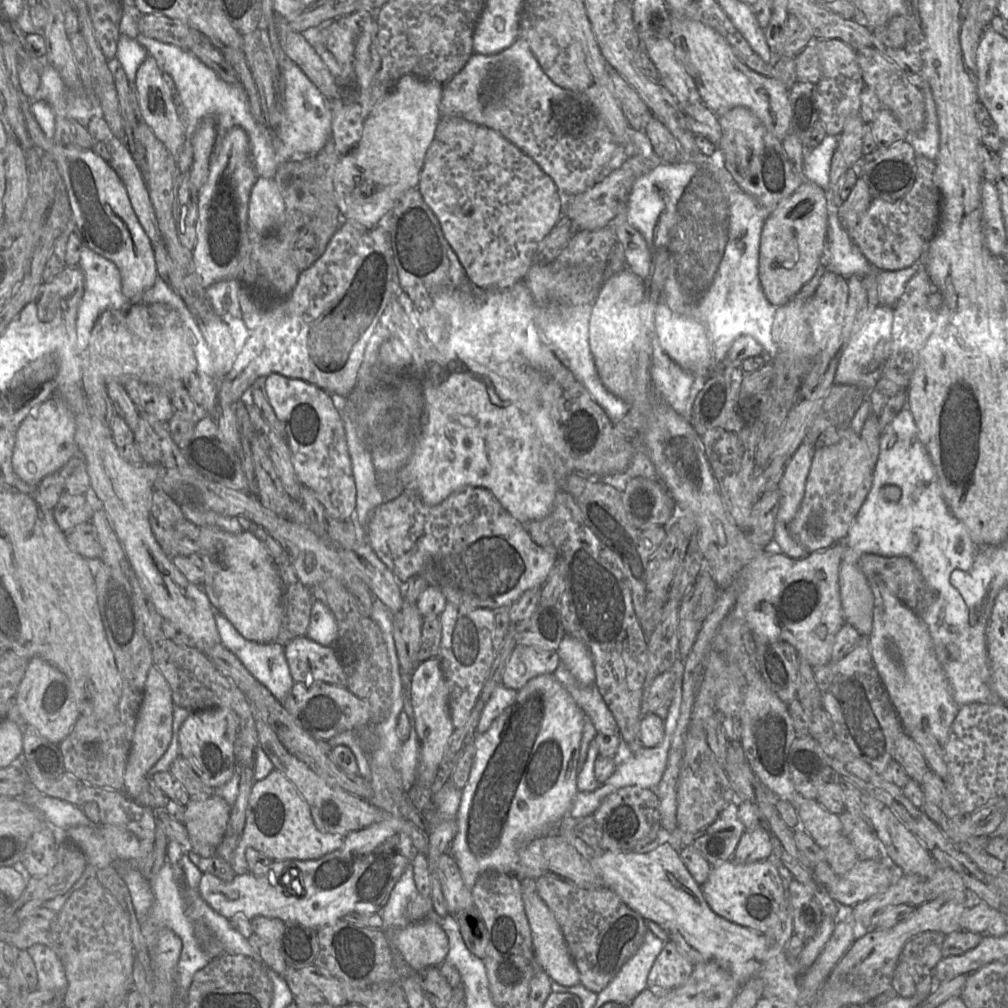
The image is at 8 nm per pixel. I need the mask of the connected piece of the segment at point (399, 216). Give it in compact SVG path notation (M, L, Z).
M417 187L403 192L391 210L390 234L400 288L416 309L432 307L430 290L454 288L471 283L457 254L447 241L438 218L424 201Z

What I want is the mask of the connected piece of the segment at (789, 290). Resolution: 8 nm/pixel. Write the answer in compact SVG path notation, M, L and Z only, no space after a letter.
M805 181L790 197L781 201L763 226L759 251L759 279L768 301L774 306L788 303L816 274L827 242L830 196L819 185Z

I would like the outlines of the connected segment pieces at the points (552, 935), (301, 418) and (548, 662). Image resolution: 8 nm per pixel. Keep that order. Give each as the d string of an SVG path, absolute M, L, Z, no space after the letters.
M523 880L523 903L532 933L535 958L549 978L564 986L575 986L580 983L579 972L569 953L561 928L553 913L540 898L536 890L536 881Z
M276 373L264 378L264 393L283 426L285 435L281 435L281 439L291 453L293 466L301 483L312 491L330 517L337 520L351 519L356 511L357 487L343 414L340 411L340 401L343 399L307 381Z
M517 646L505 667L501 684L519 691L531 679L543 674L553 674L559 668L560 657L555 650Z

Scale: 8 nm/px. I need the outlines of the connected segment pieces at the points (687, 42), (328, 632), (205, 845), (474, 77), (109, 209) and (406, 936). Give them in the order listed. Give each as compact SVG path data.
M672 17L671 24L669 40L675 47L677 57L694 79L702 103L717 116L735 107L747 108L782 142L790 133L790 98L784 84L749 69L726 40L703 23Z
M315 601L311 610L306 637L324 646L332 646L339 637L339 628L331 610L321 601Z
M222 797L191 798L185 805L183 825L189 836L189 848L202 857L215 855L230 817L231 807Z
M519 36L510 47L497 54L482 55L475 52L466 65L443 84L439 109L442 118L460 116L498 132L530 156L563 194L572 197L592 187L621 148L589 99L555 84L543 71L527 42Z
M20 89L18 97L34 146L52 157L65 183L75 221L74 236L118 267L122 292L127 299L141 297L155 283L158 272L151 240L133 210L125 185L115 170L92 149L58 144L46 137L31 112L32 101Z
M435 919L409 923L390 935L390 944L414 971L444 963L449 951L448 937Z

